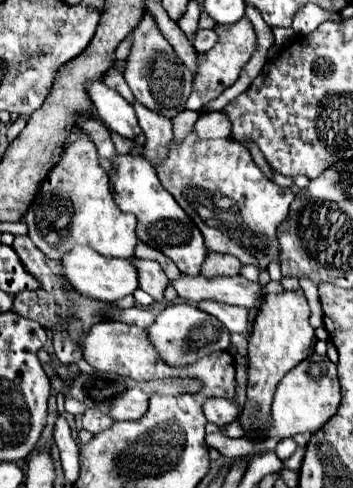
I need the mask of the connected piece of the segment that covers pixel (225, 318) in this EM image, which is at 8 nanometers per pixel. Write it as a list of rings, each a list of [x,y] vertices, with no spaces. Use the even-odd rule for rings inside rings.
[[[200,302],[198,304],[200,310],[216,316],[230,332],[238,332],[238,334],[248,334],[250,330],[250,320],[248,320],[248,308],[240,308],[240,306],[228,306],[228,304],[218,304],[218,302]]]

